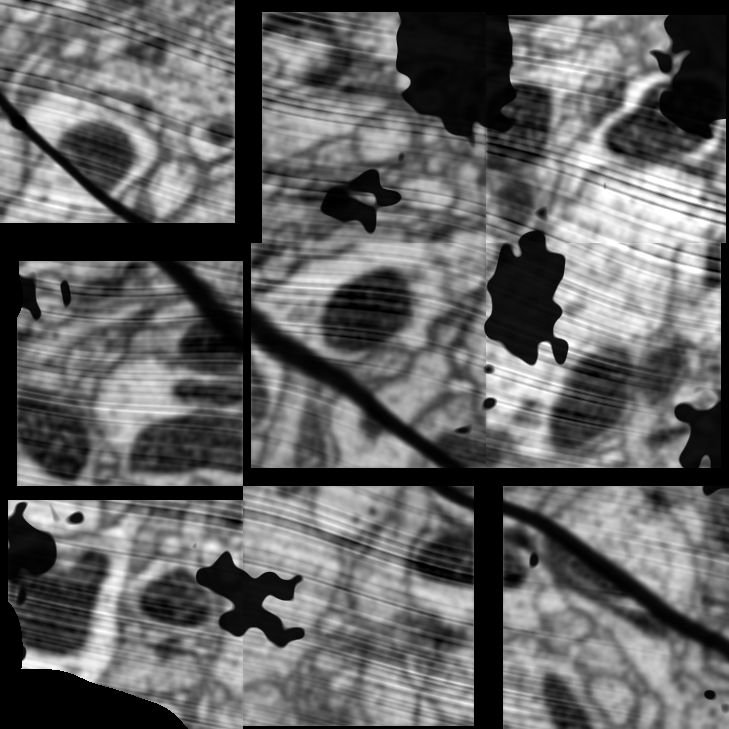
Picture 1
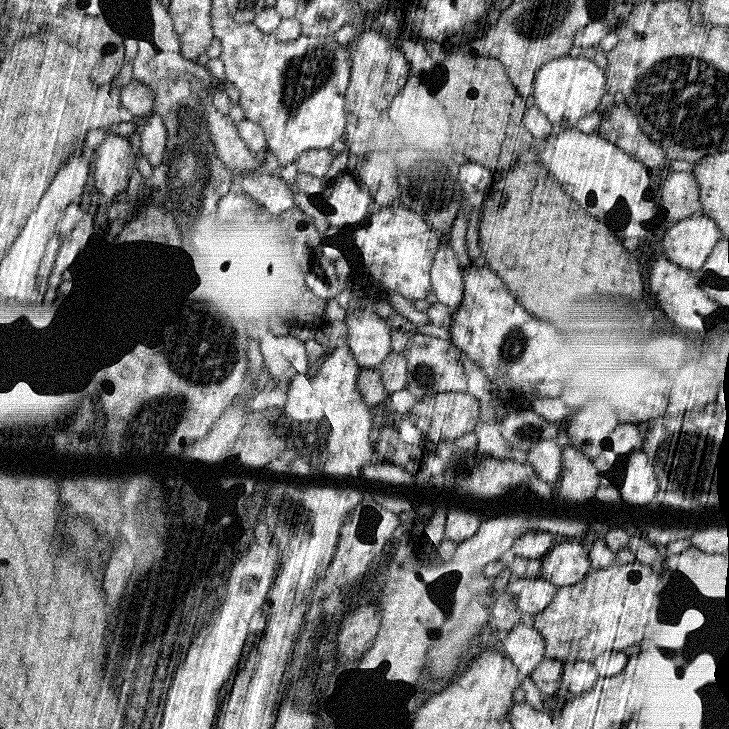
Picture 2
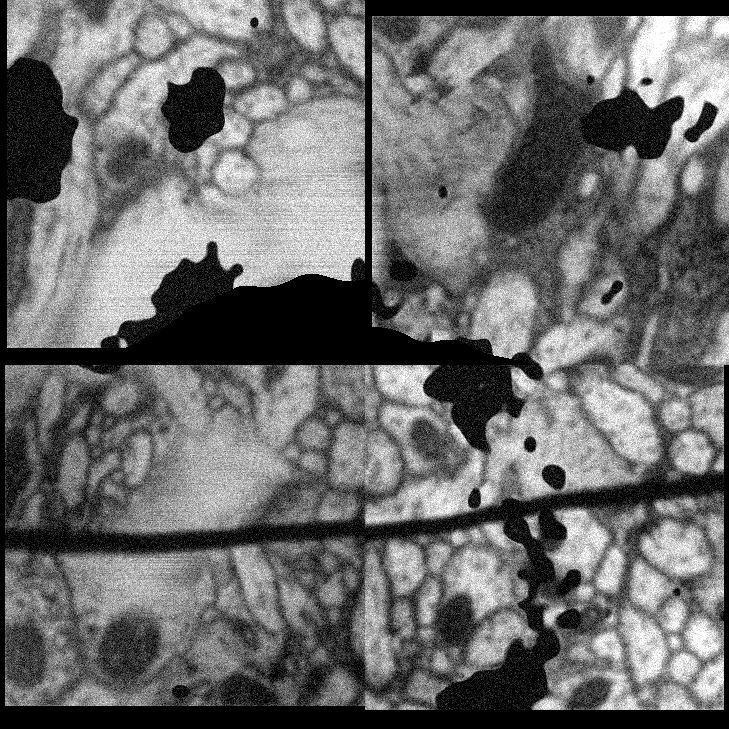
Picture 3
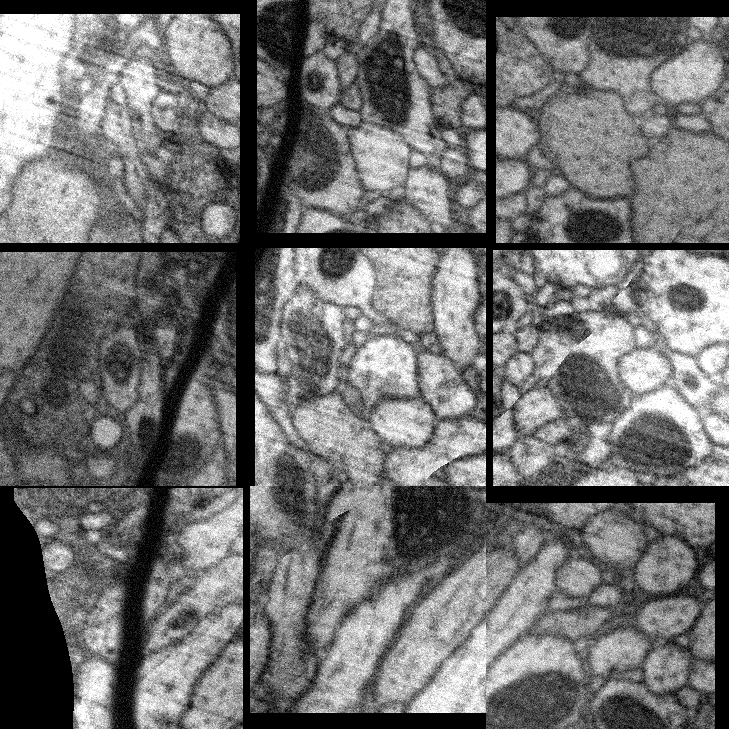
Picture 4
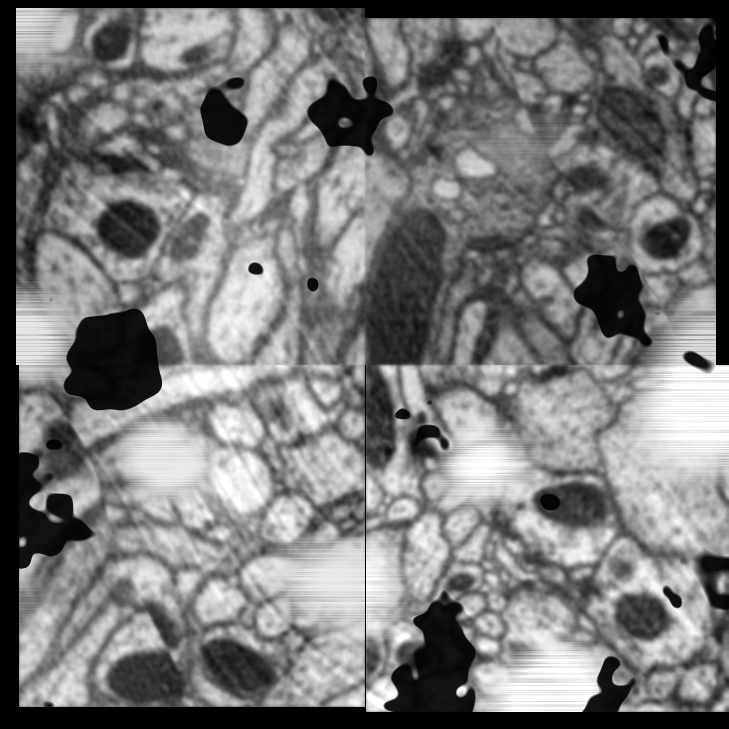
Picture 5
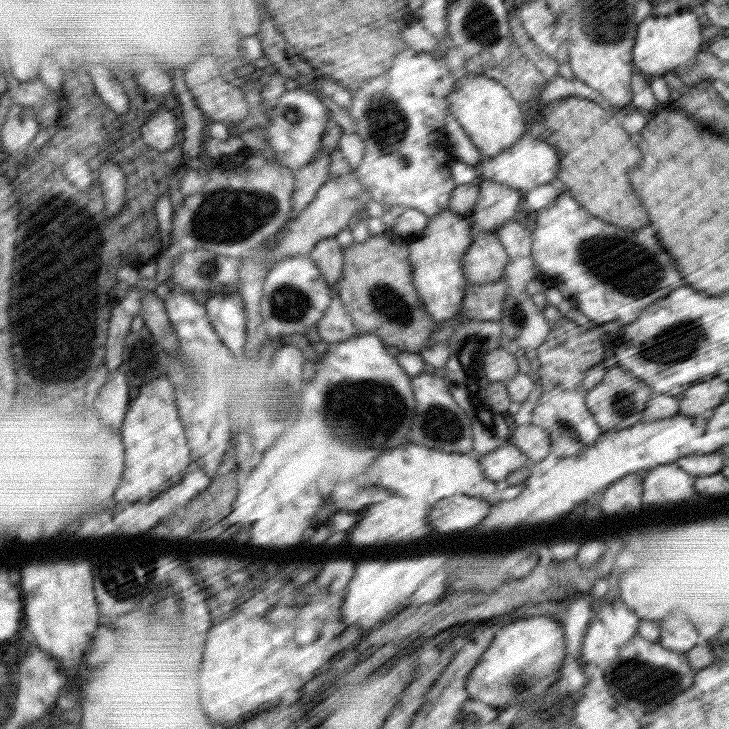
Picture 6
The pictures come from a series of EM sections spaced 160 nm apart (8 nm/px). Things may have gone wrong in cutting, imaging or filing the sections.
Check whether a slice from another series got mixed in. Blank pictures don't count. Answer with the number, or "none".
1

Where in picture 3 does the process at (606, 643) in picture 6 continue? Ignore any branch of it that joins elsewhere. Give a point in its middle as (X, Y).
(228, 129)

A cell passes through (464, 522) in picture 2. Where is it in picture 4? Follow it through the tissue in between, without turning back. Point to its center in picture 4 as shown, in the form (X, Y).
(578, 578)

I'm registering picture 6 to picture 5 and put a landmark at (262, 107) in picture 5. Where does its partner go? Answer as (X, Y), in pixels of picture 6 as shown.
(249, 525)

